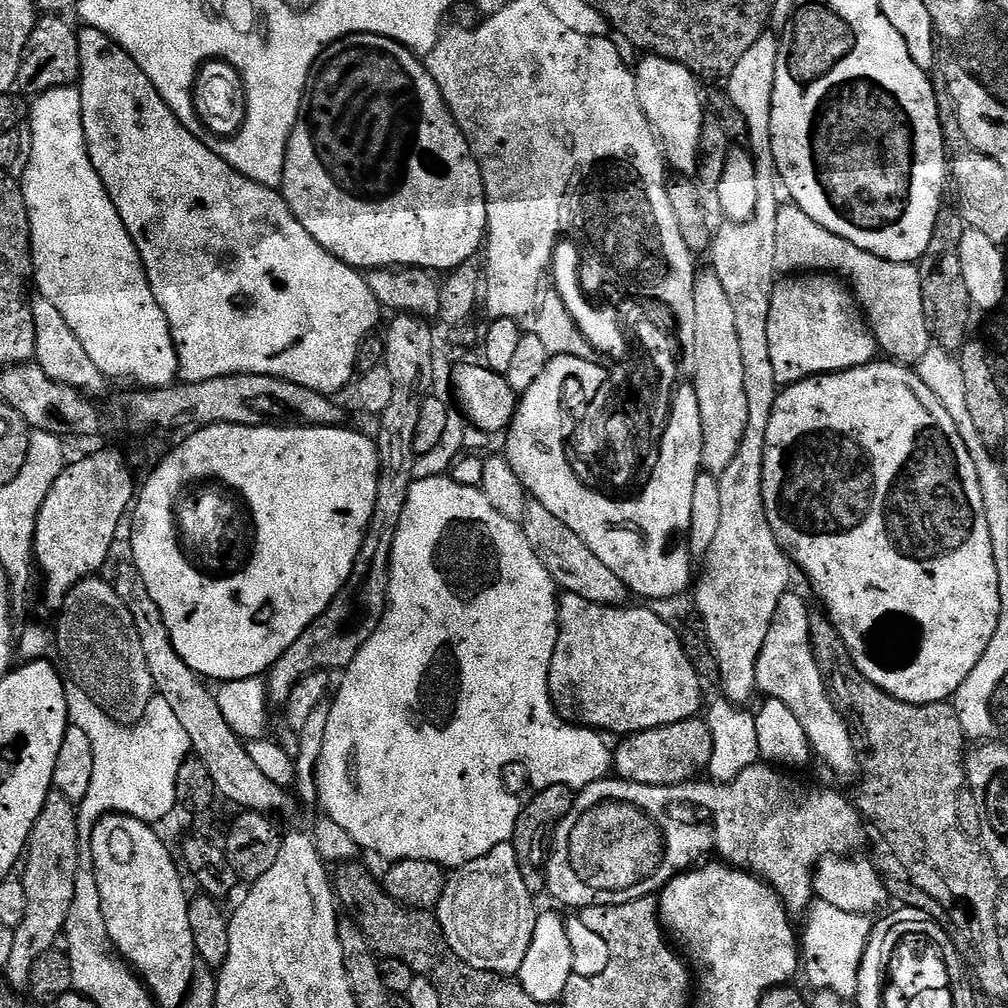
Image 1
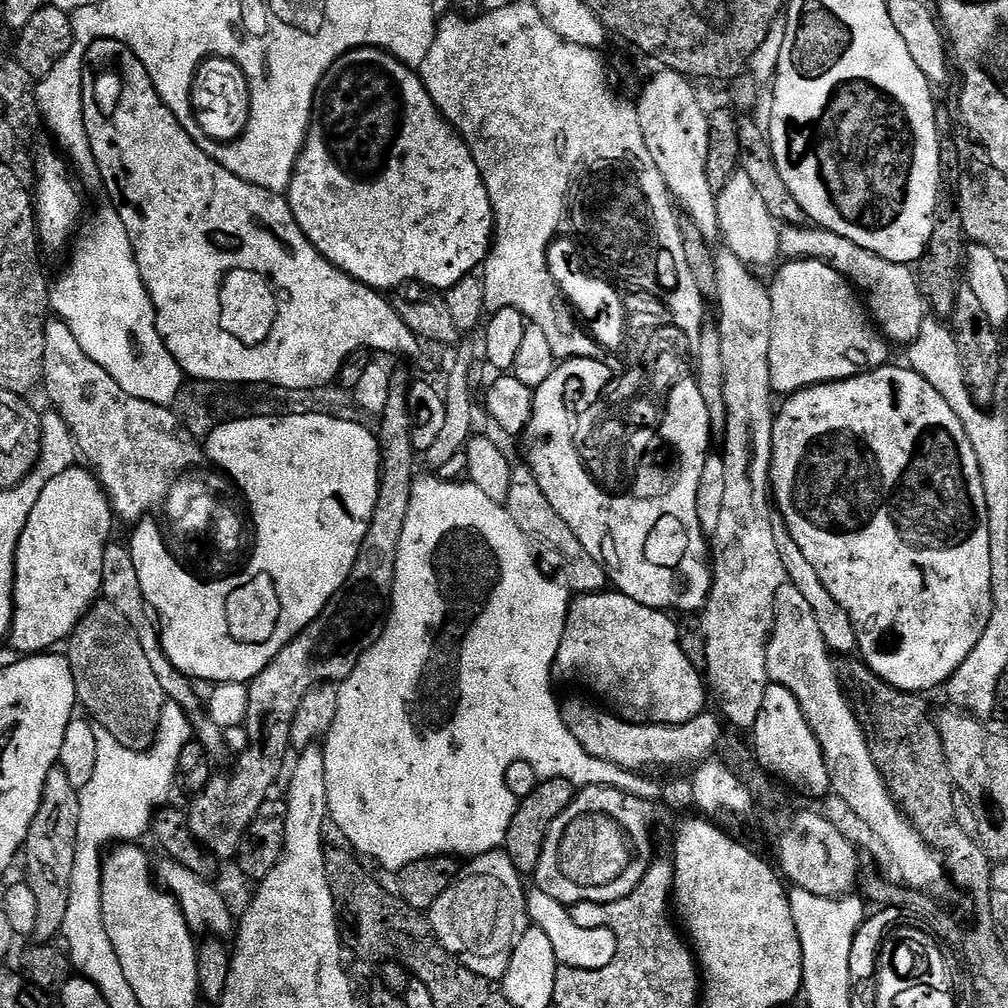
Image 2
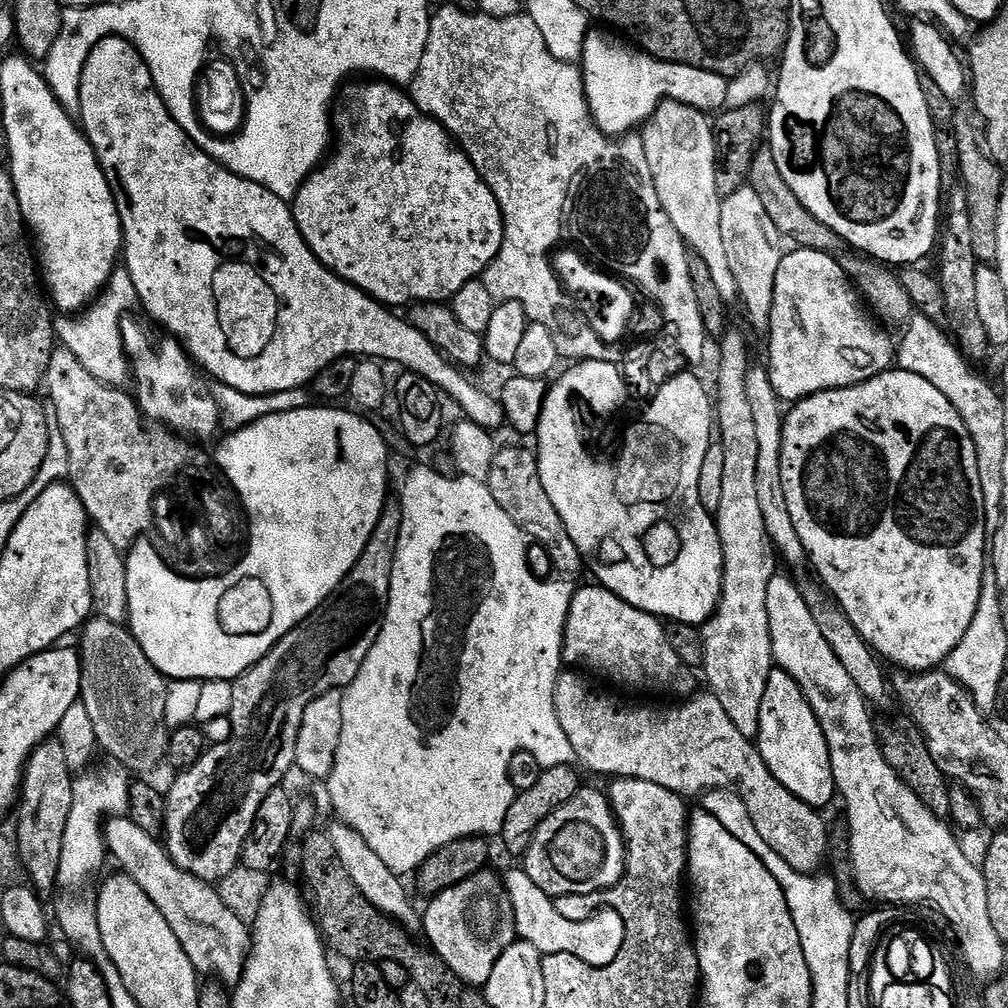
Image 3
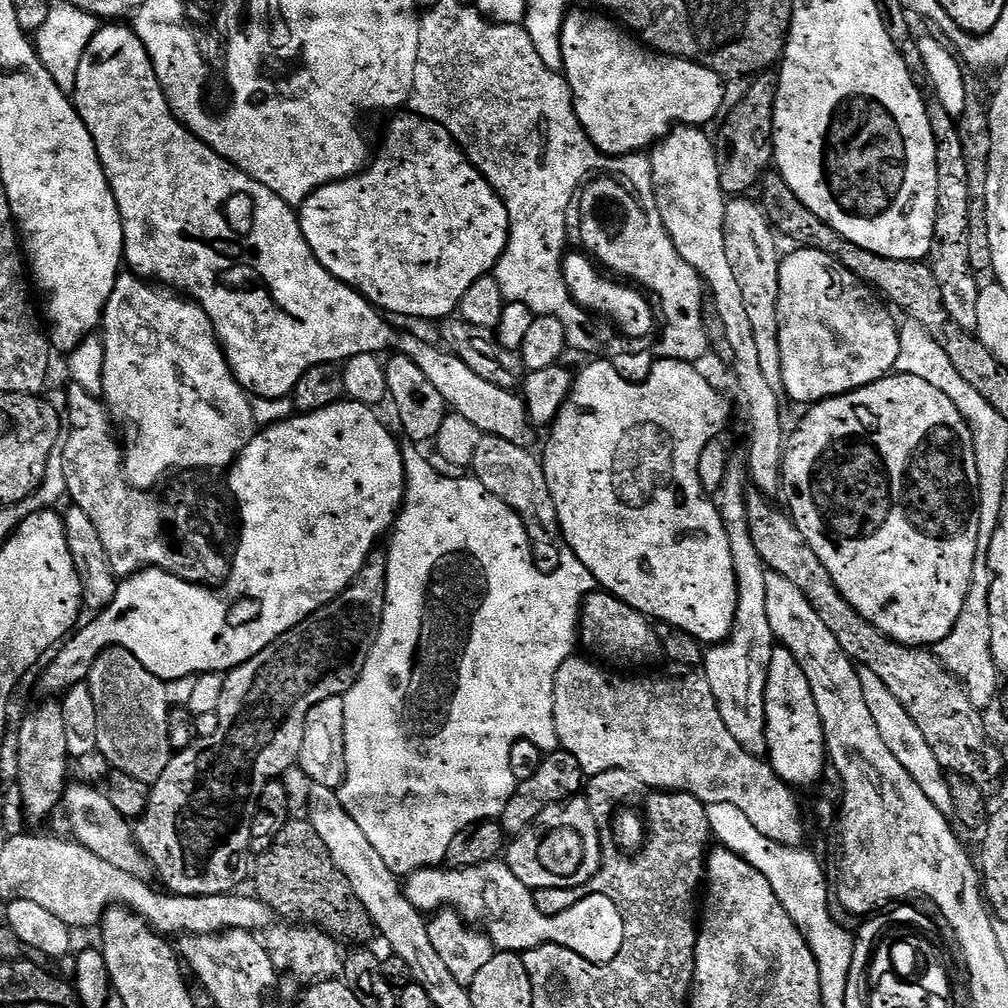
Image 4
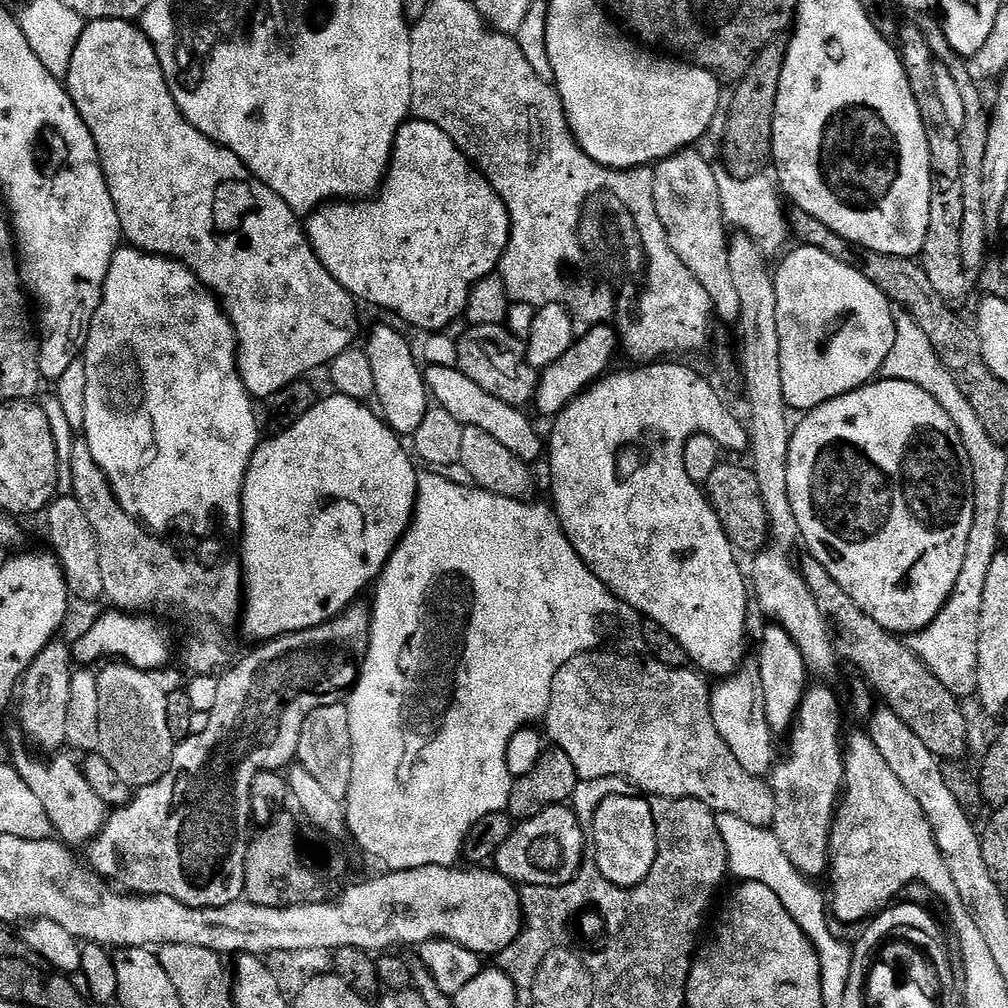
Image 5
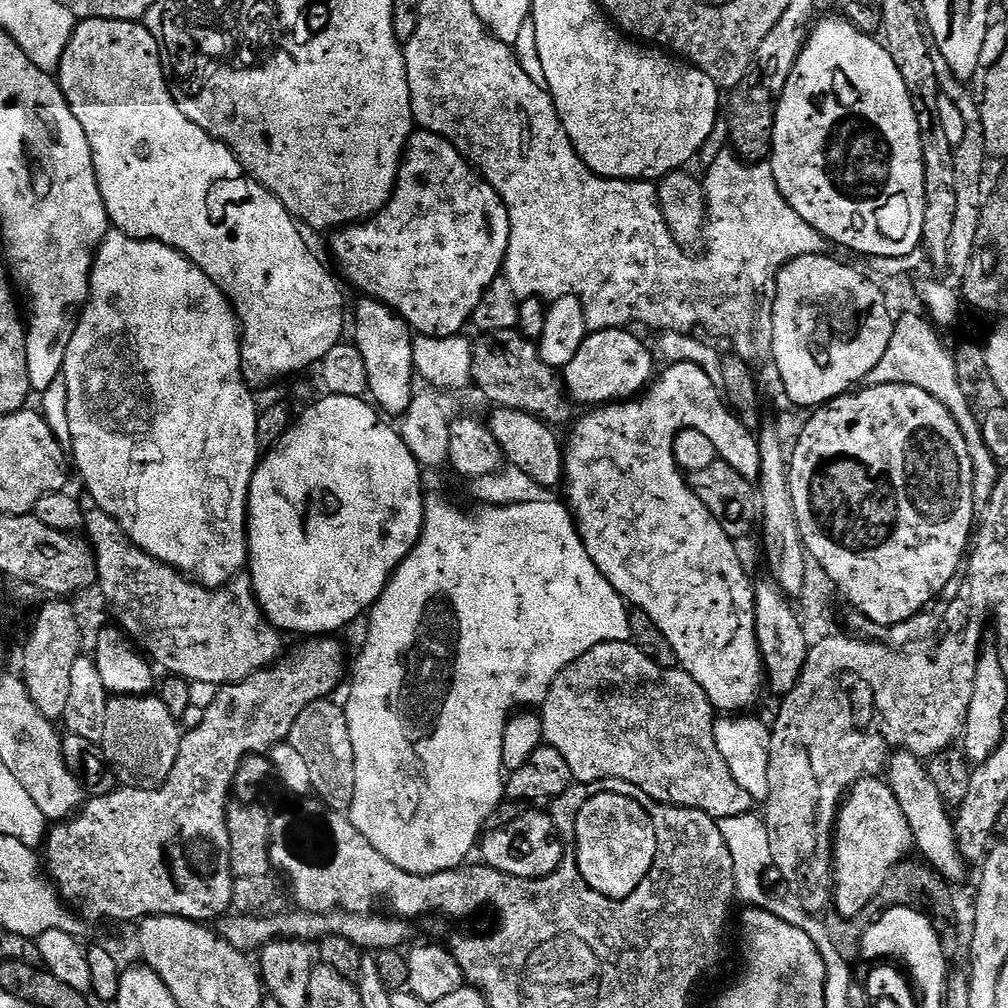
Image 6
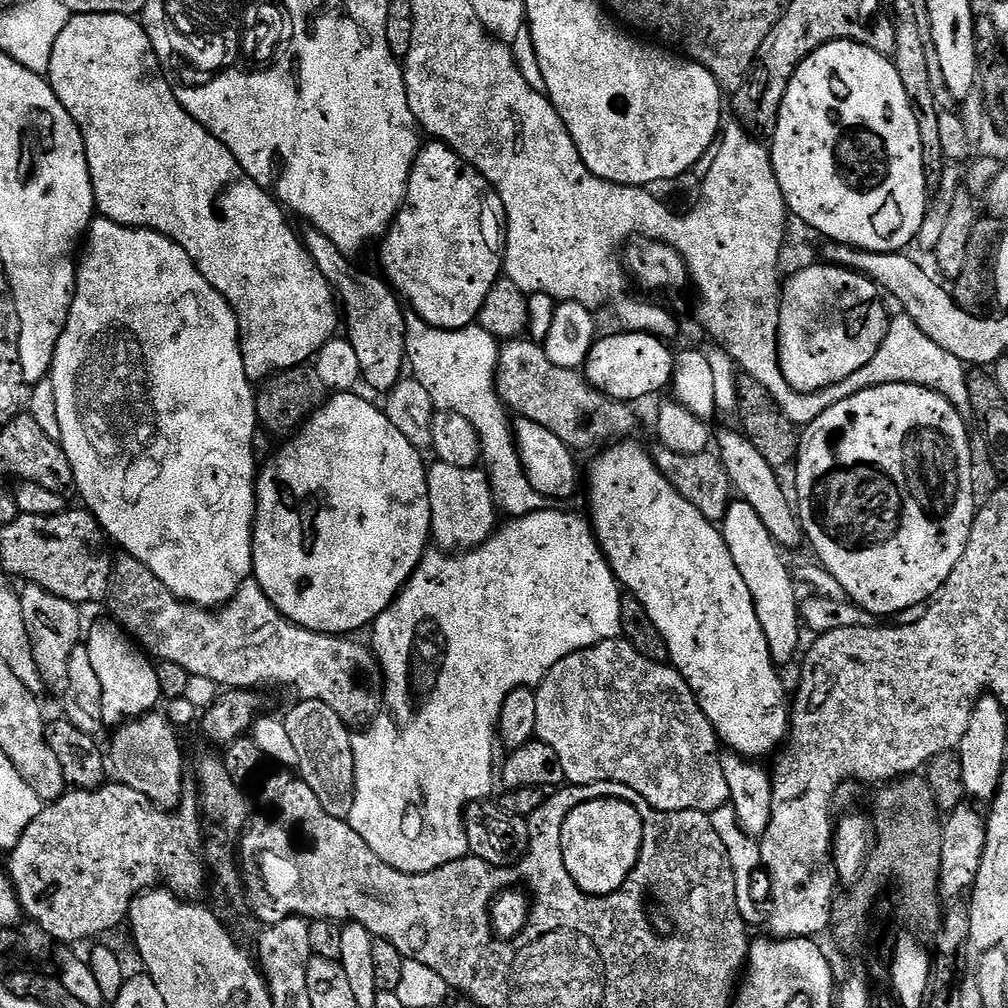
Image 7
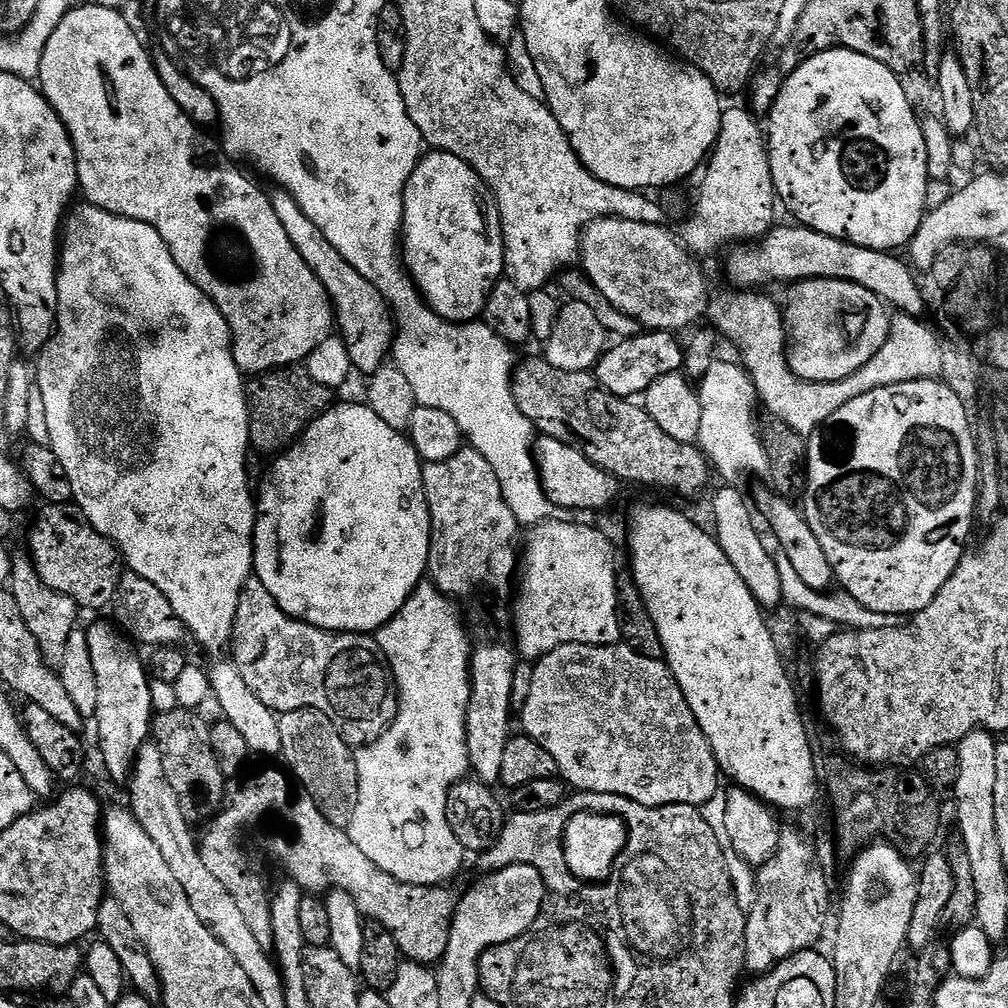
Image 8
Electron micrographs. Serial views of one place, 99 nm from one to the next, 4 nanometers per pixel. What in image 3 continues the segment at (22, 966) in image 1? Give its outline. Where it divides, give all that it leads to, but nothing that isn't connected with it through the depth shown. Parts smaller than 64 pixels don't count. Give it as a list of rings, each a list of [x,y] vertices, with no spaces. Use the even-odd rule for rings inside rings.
[[[49,738],[37,745],[24,765],[24,778],[18,793],[18,846],[23,871],[32,881],[37,893],[45,894],[57,887],[58,866],[62,854],[62,838],[66,830],[66,818],[74,806],[73,769],[66,762],[59,739]]]

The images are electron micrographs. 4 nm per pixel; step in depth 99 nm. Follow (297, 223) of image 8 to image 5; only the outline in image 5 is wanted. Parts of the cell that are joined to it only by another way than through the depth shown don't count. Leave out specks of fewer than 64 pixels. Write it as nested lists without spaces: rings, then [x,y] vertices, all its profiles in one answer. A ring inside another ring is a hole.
[[[380,324],[373,330],[368,344],[366,343],[366,351],[374,373],[374,400],[375,403],[380,403],[379,411],[384,423],[392,426],[395,425],[395,420],[419,422],[426,418],[430,407],[430,393],[428,385],[424,383],[421,361],[418,356],[416,361],[407,338],[398,329],[391,328],[388,324]]]

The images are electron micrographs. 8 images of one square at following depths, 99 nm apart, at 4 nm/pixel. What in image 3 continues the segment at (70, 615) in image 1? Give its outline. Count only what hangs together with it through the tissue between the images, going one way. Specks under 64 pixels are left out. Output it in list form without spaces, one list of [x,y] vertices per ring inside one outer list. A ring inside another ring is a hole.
[[[96,616],[83,625],[79,636],[79,703],[86,706],[86,714],[90,714],[90,722],[94,722],[97,745],[106,755],[113,756],[116,759],[113,761],[129,773],[148,774],[144,772],[154,771],[159,764],[165,763],[168,754],[170,732],[164,722],[168,697],[168,684],[165,677],[161,676],[160,672],[148,661],[146,654],[123,623]]]

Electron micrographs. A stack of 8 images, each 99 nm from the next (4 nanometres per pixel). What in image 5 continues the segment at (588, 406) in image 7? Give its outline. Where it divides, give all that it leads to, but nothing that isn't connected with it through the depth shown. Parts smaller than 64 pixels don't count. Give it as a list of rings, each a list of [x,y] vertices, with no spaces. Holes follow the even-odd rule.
[[[502,324],[469,327],[467,331],[456,340],[455,367],[466,374],[470,382],[478,382],[486,394],[494,394],[494,398],[502,398],[502,402],[519,409],[531,405],[536,399],[538,372],[530,366],[525,341],[519,340]]]

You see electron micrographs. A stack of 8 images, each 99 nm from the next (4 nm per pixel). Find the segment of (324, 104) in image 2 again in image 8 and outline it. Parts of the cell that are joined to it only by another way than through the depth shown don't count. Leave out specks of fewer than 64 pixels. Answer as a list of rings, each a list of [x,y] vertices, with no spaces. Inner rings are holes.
[[[432,150],[427,154],[421,155],[420,160],[416,163],[414,174],[410,174],[408,184],[404,187],[402,263],[408,275],[412,277],[412,281],[416,284],[416,289],[424,297],[425,304],[433,308],[444,320],[450,321],[451,324],[466,324],[475,321],[483,313],[490,290],[504,276],[504,235],[500,225],[500,211],[496,209],[496,199],[493,198],[491,192],[484,184],[484,179],[469,164],[462,162],[462,158],[458,158],[449,152]]]

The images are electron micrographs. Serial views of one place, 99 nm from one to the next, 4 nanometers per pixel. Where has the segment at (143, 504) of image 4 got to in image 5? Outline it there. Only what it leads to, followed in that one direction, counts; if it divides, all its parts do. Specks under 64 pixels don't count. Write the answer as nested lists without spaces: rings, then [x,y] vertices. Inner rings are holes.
[[[83,438],[77,439],[72,448],[70,467],[71,495],[82,502],[82,510],[86,510],[86,518],[90,518],[98,538],[98,562],[102,565],[104,596],[112,603],[109,605],[133,614],[152,614],[155,608],[160,612],[177,612],[186,623],[196,627],[189,630],[184,649],[178,652],[189,673],[211,676],[227,669],[237,655],[231,628],[241,623],[244,606],[241,571],[236,564],[208,571],[175,557],[164,541],[122,510],[106,474],[94,462],[94,454],[90,454],[90,446]]]

